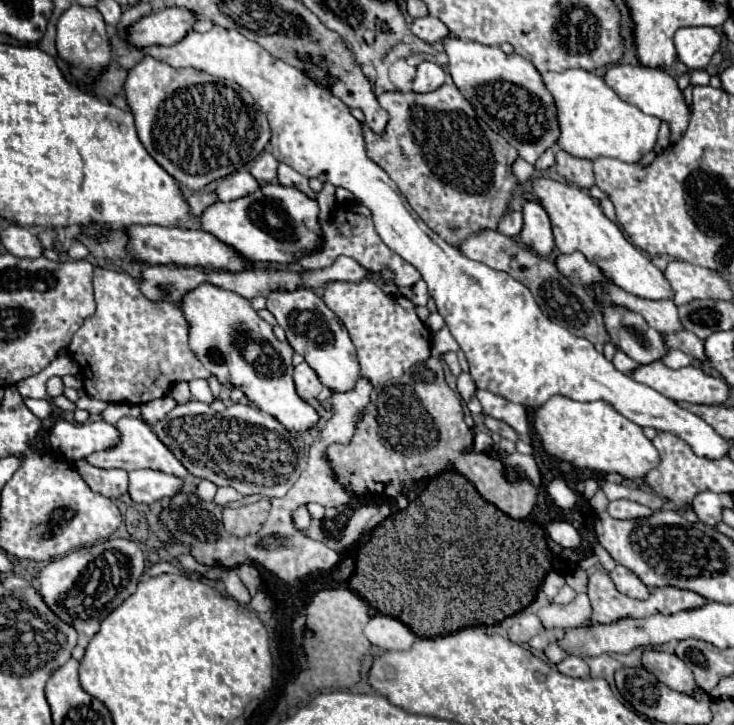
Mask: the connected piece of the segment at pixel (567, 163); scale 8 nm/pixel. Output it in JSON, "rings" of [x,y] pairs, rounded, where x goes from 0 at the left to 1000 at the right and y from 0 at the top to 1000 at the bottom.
{"rings":[[[766,206],[757,208],[757,230],[760,230],[760,239],[787,255],[787,258],[796,258],[796,261],[804,261],[809,255],[809,239],[807,239],[807,222],[801,219],[790,219],[790,217],[782,217]]]}

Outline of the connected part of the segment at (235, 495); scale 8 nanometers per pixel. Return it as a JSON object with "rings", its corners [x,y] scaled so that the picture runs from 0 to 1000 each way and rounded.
{"rings":[[[300,672],[297,680],[294,680],[294,686],[292,686],[292,694],[308,697],[308,694],[324,691],[324,688],[330,688],[330,683],[322,674],[316,674],[316,672]]]}

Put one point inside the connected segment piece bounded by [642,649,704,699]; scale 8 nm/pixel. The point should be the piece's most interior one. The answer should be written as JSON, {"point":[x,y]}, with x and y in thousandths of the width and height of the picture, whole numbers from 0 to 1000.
{"point":[911,921]}

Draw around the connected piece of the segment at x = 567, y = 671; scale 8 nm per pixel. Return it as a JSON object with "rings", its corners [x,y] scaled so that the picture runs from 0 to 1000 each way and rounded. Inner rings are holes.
{"rings":[[[774,903],[768,912],[763,912],[760,917],[757,917],[757,923],[763,926],[763,928],[768,928],[768,931],[774,931],[774,934],[801,934],[801,928],[804,928],[804,923],[801,923],[801,917],[796,914],[796,909],[790,909],[790,906],[782,906],[782,903]]]}

